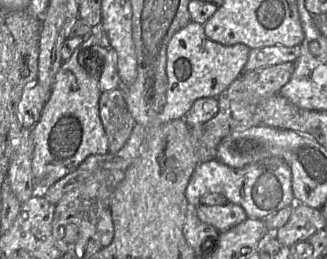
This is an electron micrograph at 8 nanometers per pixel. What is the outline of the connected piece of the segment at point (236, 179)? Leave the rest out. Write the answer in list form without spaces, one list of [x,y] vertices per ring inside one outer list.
[[[269,158],[242,168],[232,168],[217,159],[199,163],[191,176],[186,189],[186,198],[190,205],[199,205],[200,199],[209,193],[223,194],[231,203],[238,204],[246,211],[248,218],[266,219],[284,207],[295,205],[292,191],[292,177],[289,166],[279,158]]]

